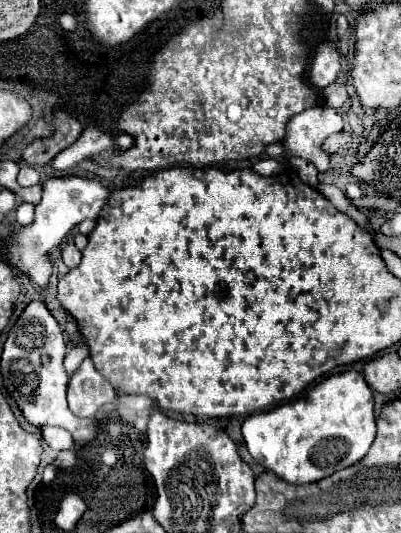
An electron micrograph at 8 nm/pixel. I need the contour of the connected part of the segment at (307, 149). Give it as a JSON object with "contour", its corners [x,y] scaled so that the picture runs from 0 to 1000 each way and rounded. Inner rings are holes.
{"contour":[[[781,199],[721,221],[706,259],[716,293],[741,293],[786,308],[796,323],[820,315],[820,289],[805,281],[805,263],[855,244],[855,221],[820,199]]]}

